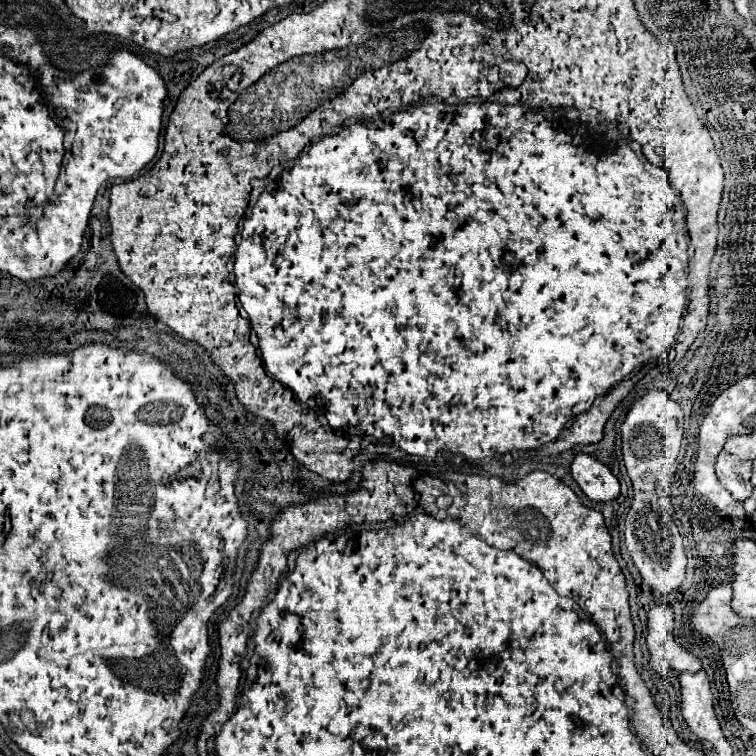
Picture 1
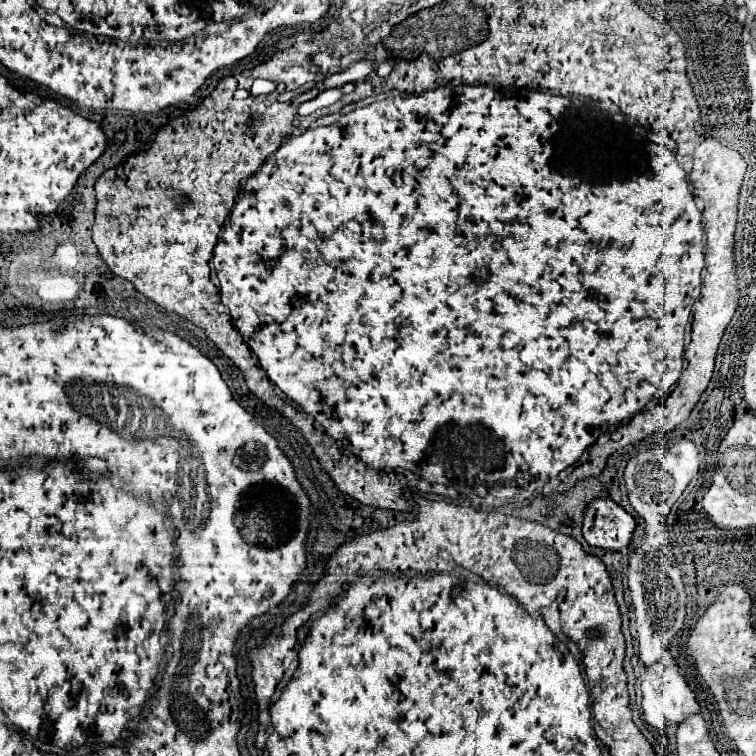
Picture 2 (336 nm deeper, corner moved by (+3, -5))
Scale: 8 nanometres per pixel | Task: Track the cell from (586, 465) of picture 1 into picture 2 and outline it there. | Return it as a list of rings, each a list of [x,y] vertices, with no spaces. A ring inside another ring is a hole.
[[[595,498],[585,510],[583,536],[591,546],[621,550],[629,544],[633,530],[633,516],[619,508],[611,498]]]

